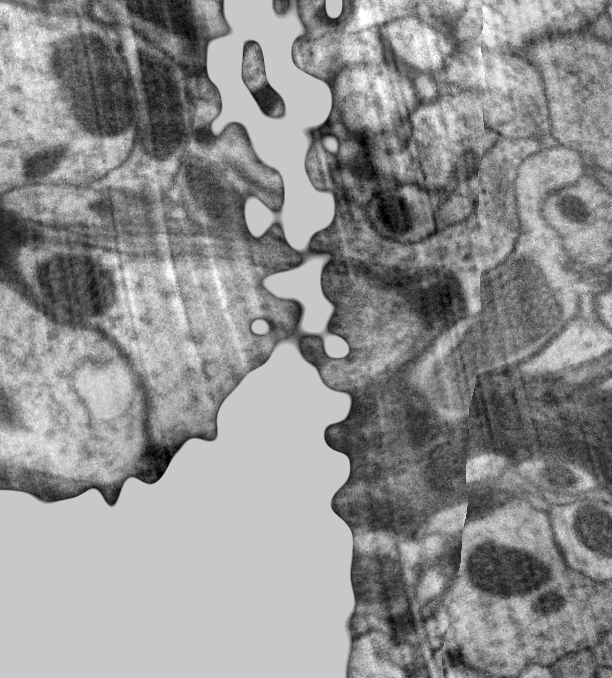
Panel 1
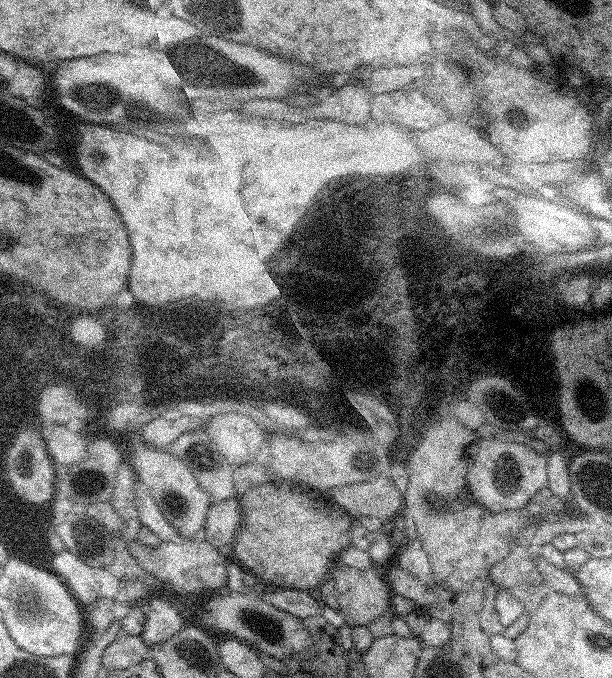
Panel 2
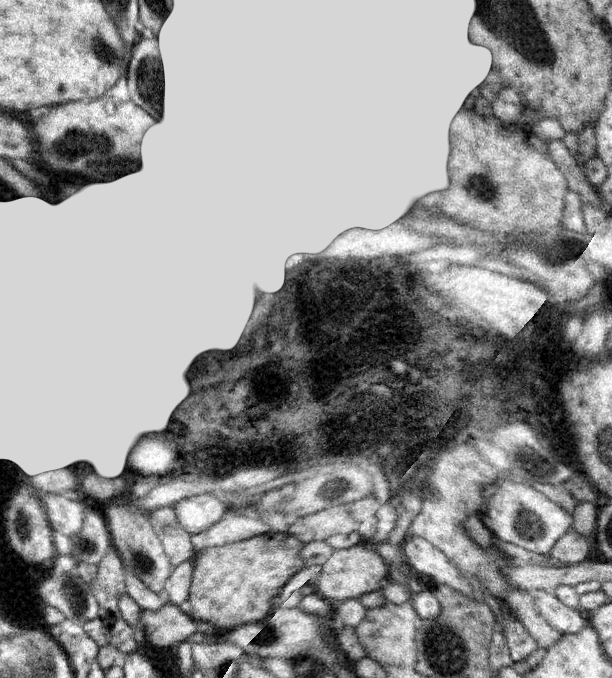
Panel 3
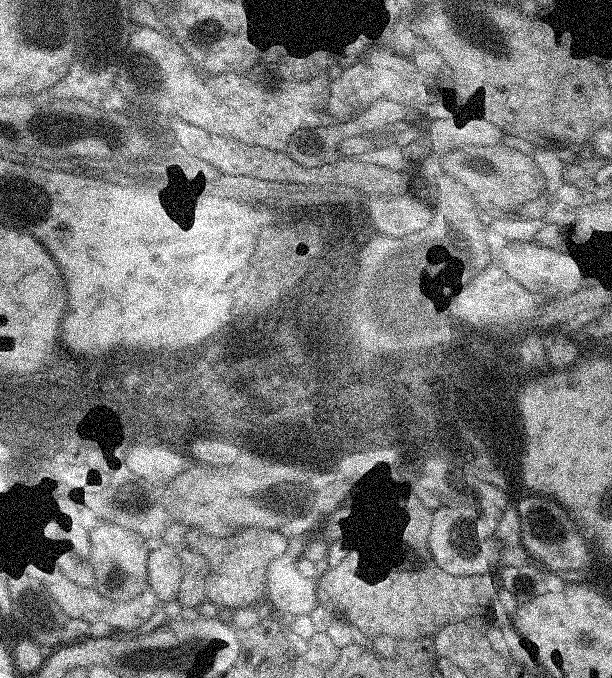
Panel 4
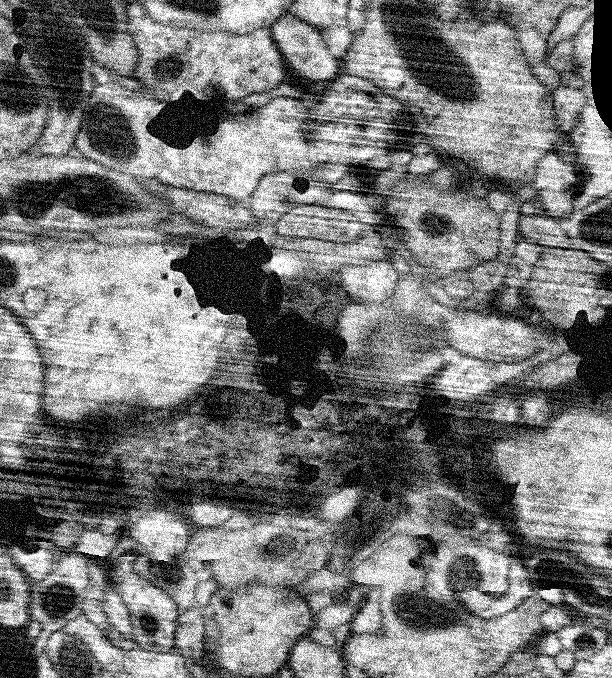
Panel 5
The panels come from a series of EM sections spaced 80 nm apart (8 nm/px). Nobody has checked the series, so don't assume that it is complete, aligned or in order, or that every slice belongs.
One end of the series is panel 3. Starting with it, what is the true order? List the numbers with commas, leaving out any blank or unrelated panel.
3, 2, 5, 4, 1

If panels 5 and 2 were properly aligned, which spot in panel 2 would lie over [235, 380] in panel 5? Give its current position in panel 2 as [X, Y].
[301, 264]

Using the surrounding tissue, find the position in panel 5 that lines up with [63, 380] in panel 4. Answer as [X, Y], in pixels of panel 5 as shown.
[59, 452]

